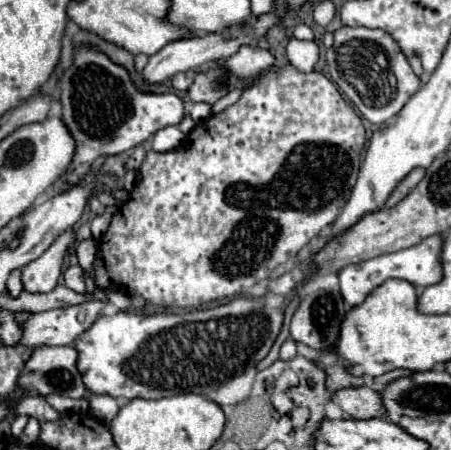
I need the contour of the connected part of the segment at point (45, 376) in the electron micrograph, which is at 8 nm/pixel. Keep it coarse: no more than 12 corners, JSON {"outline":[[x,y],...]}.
{"outline":[[73,346],[31,350],[25,396],[87,394]]}

